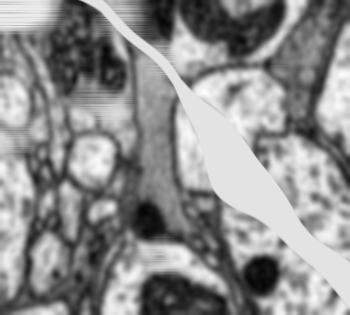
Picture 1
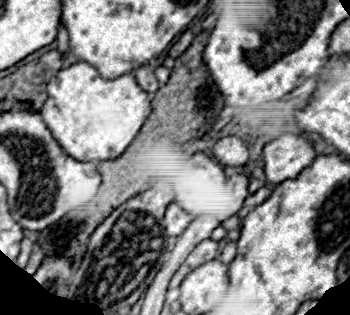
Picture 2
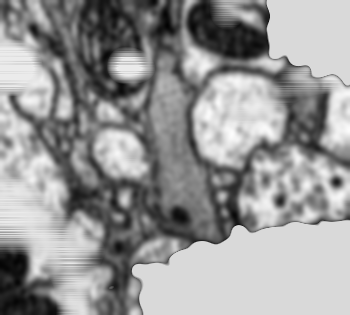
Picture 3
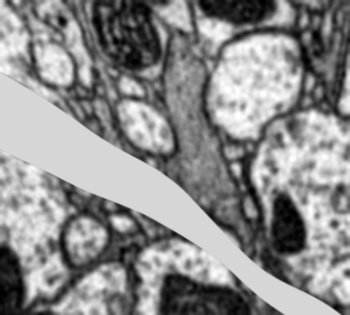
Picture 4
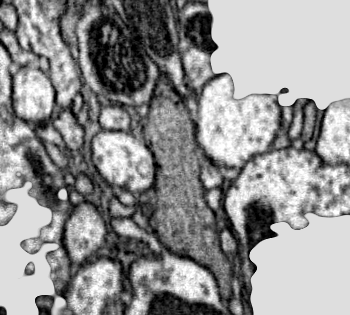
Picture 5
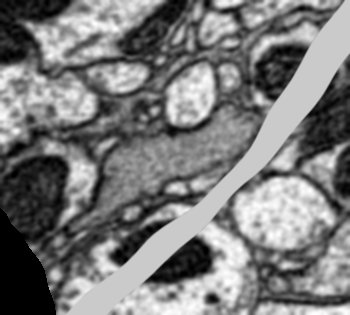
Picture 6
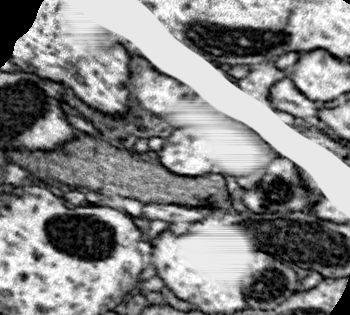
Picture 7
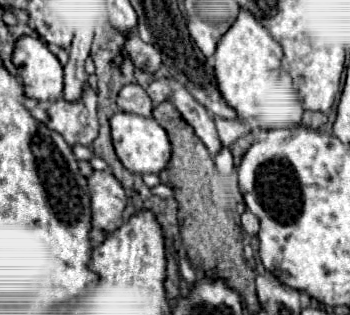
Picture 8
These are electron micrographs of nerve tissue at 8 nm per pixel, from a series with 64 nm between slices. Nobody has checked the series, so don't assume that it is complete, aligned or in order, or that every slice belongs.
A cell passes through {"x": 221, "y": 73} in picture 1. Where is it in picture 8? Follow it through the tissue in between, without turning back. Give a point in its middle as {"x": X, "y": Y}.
{"x": 248, "y": 61}

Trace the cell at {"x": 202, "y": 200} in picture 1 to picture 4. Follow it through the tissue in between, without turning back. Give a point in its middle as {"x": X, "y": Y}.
{"x": 232, "y": 150}

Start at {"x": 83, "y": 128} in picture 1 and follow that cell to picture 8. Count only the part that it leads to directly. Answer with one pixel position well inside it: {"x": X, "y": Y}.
{"x": 132, "y": 98}

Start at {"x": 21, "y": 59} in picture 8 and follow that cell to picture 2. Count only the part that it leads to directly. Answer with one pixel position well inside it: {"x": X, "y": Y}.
{"x": 201, "y": 289}

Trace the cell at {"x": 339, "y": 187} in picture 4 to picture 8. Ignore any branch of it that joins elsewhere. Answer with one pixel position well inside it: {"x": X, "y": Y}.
{"x": 325, "y": 228}

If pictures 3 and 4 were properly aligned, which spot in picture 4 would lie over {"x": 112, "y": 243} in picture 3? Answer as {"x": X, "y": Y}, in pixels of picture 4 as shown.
{"x": 115, "y": 247}

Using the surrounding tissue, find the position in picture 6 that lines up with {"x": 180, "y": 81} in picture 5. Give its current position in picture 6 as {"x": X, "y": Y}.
{"x": 300, "y": 151}

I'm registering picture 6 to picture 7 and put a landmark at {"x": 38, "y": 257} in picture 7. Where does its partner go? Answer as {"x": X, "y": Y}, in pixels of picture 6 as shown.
{"x": 164, "y": 303}

